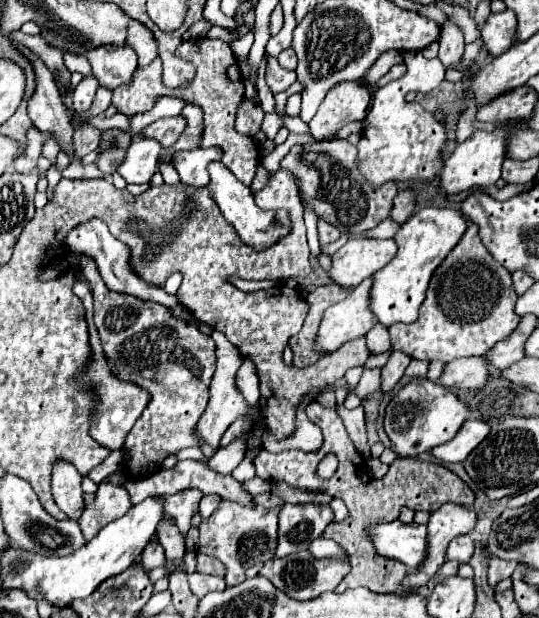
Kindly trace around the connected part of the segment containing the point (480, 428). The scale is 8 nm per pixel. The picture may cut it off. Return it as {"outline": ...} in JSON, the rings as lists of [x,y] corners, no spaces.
{"outline":[[[467,419],[457,431],[457,435],[451,441],[433,447],[431,455],[445,463],[463,463],[465,457],[487,437],[487,433],[489,433],[487,423]]]}

